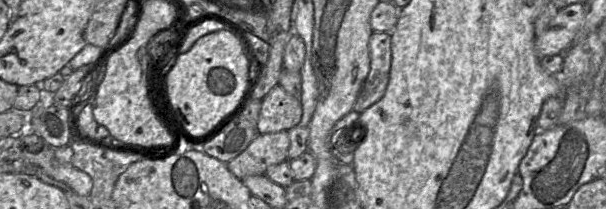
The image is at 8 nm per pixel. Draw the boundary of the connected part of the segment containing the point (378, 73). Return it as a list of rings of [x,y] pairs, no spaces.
[[[374,32],[369,39],[369,52],[370,52],[370,71],[365,79],[363,86],[359,92],[357,100],[354,104],[354,110],[362,113],[371,105],[379,101],[385,94],[391,69],[391,32]]]

